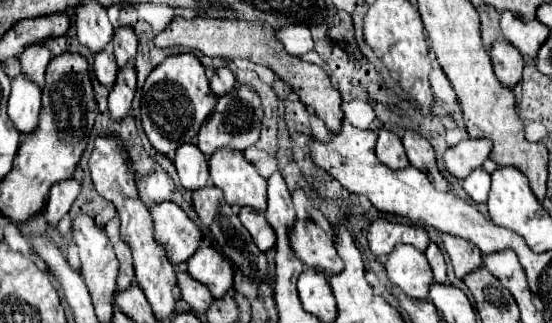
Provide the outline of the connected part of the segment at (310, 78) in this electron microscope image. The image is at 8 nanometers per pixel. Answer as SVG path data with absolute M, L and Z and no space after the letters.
M177 16L177 18L173 18L173 22L167 30L163 30L155 36L153 42L159 48L169 48L169 46L185 46L189 50L199 48L207 56L213 56L213 58L223 56L227 60L231 60L235 54L239 54L241 58L263 64L263 66L271 68L289 86L293 86L293 90L299 94L301 102L315 110L315 114L325 122L325 126L329 128L331 134L335 134L341 128L341 120L343 120L341 94L331 84L325 70L319 68L317 64L303 62L297 56L289 56L285 46L277 38L275 30L269 26L257 26L257 24L247 22L247 20L215 20L215 18L201 18L201 16L185 20L185 18Z

